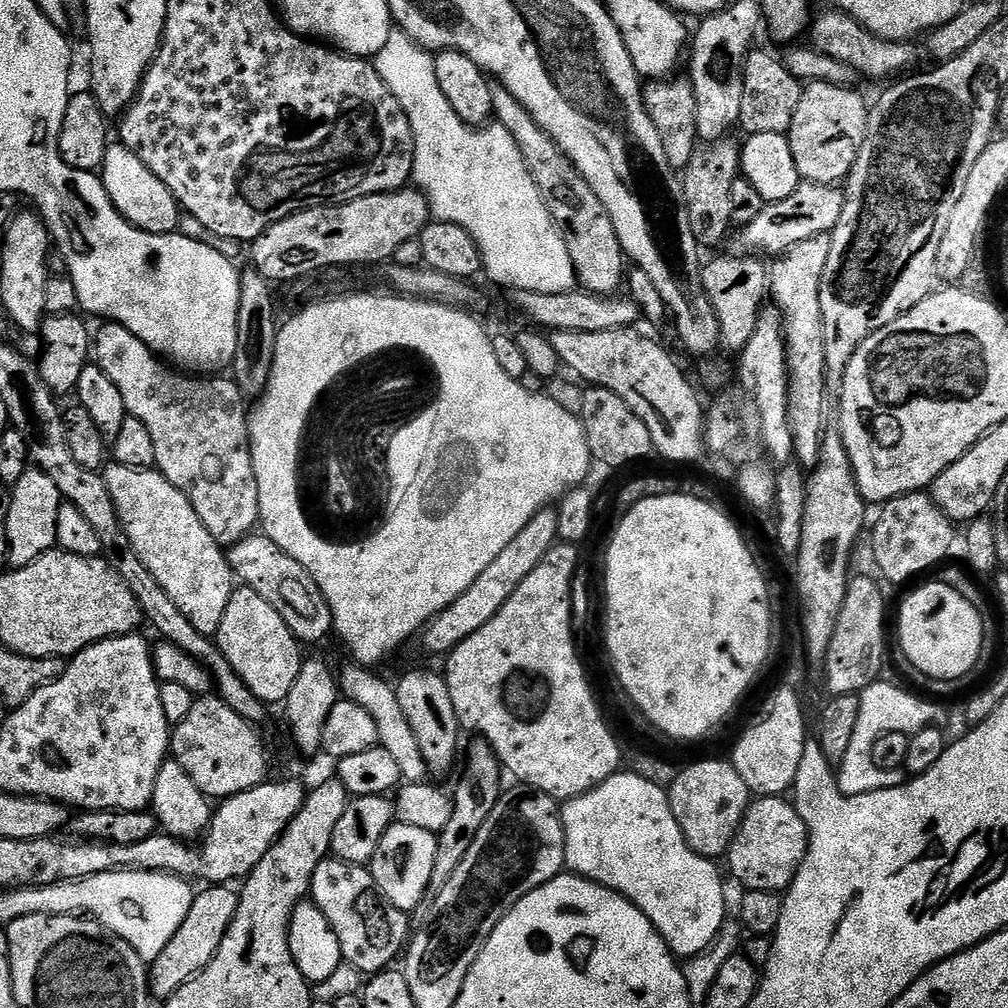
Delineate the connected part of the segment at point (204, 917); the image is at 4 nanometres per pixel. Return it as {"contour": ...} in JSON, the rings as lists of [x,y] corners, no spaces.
{"contour":[[[204,886],[193,895],[190,914],[186,914],[186,922],[178,926],[178,934],[166,942],[166,950],[151,961],[148,973],[148,987],[157,1001],[169,1000],[186,982],[194,979],[218,954],[218,946],[222,946],[222,938],[226,938],[226,930],[230,930],[230,922],[234,922],[234,914],[238,910],[240,897],[232,886]]]}

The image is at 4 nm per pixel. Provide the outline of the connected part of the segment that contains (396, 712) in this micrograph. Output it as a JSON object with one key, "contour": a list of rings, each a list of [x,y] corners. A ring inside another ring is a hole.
{"contour":[[[349,663],[345,672],[339,673],[340,690],[343,699],[353,700],[378,726],[380,735],[379,747],[393,755],[398,762],[401,777],[408,782],[420,782],[429,775],[428,766],[422,758],[422,750],[418,750],[418,742],[414,742],[414,730],[410,730],[410,722],[406,722],[406,714],[402,714],[402,706],[398,706],[398,694],[391,683],[387,684],[380,676],[375,676],[371,667]]]}

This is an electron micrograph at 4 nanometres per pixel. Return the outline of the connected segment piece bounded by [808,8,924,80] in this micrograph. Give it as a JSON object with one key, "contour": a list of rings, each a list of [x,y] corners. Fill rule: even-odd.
{"contour":[[[826,8],[826,11],[815,15],[811,21],[809,37],[812,36],[811,45],[821,53],[832,57],[832,59],[848,65],[864,77],[872,80],[884,80],[901,75],[902,72],[914,64],[918,63],[923,49],[920,49],[914,42],[884,40],[880,36],[874,35],[868,28],[862,27],[852,16],[841,12],[840,9]]]}

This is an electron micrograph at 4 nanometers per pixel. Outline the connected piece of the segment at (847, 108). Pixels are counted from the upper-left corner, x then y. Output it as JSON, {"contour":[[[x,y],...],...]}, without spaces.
{"contour":[[[813,80],[805,83],[803,90],[802,98],[798,98],[798,110],[794,110],[794,122],[790,122],[786,133],[790,142],[790,154],[794,154],[794,166],[798,166],[801,181],[810,184],[839,185],[847,181],[862,150],[862,142],[868,133],[869,101],[864,101],[855,92],[855,87],[834,85],[828,81]]]}

